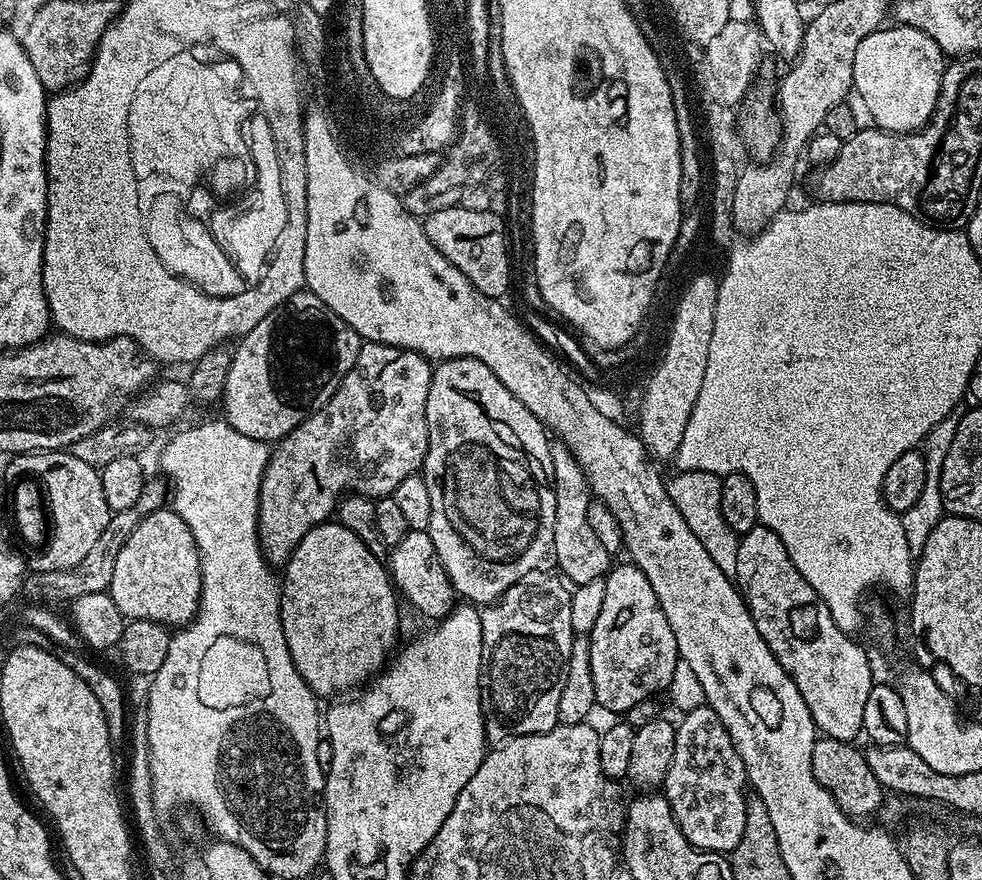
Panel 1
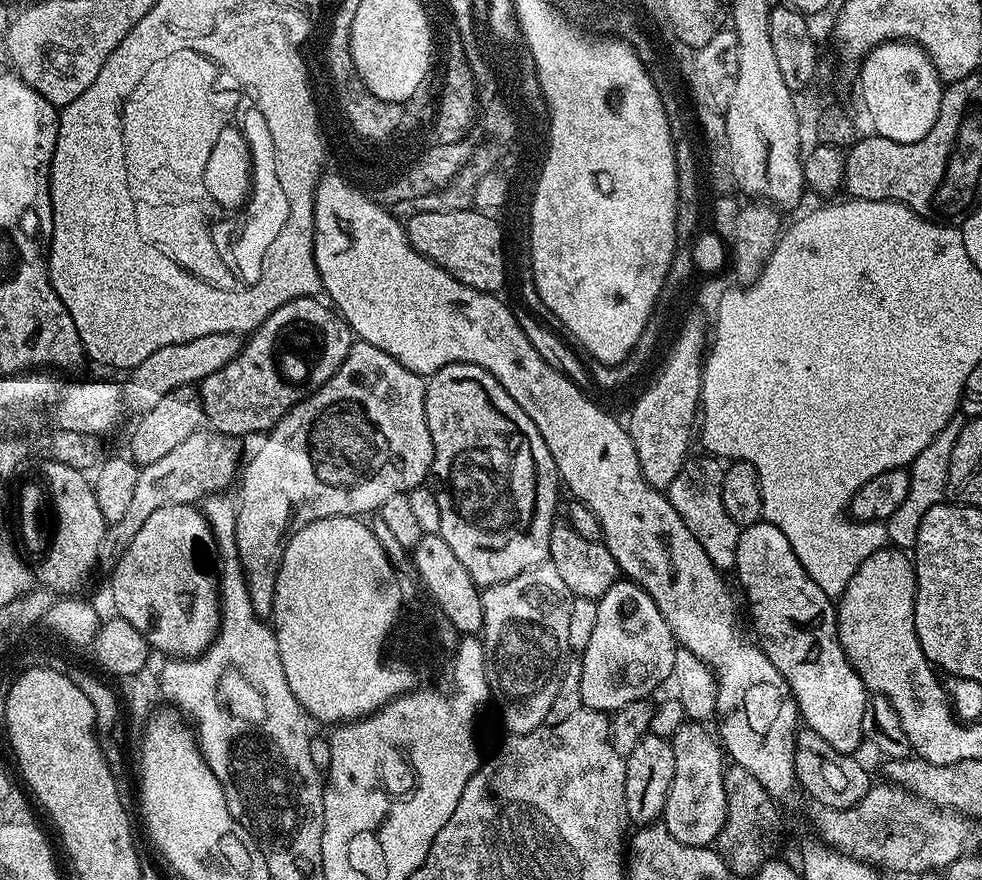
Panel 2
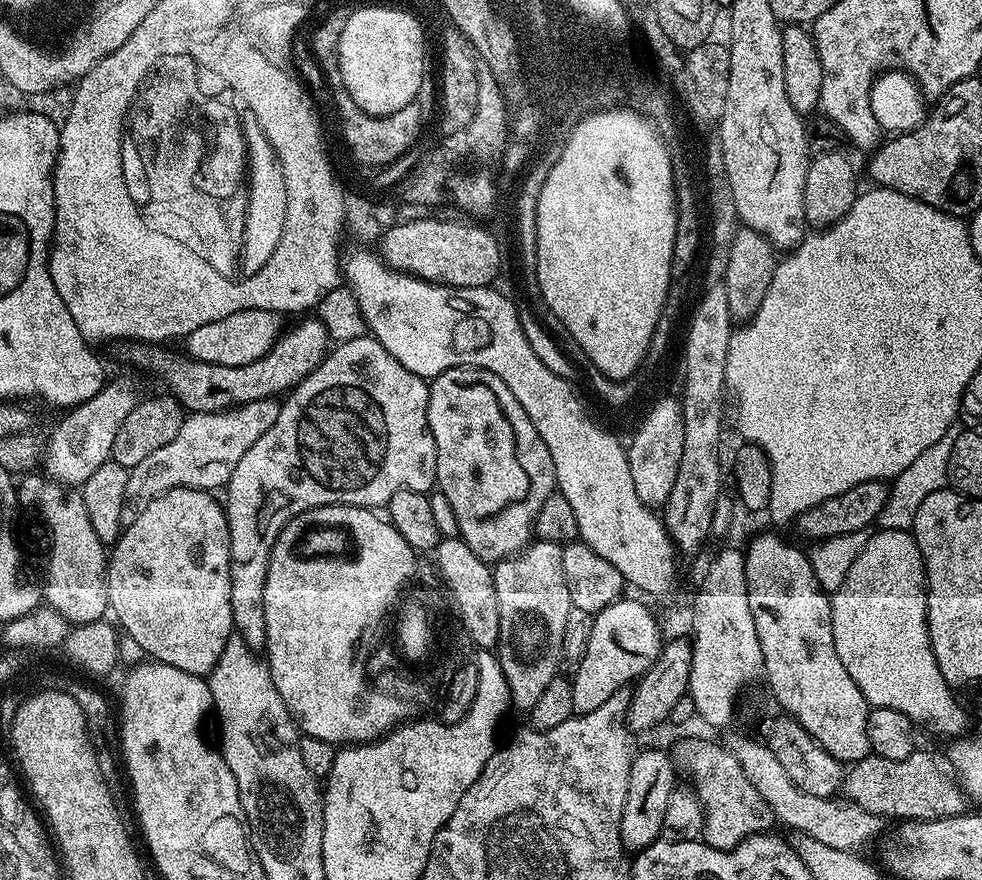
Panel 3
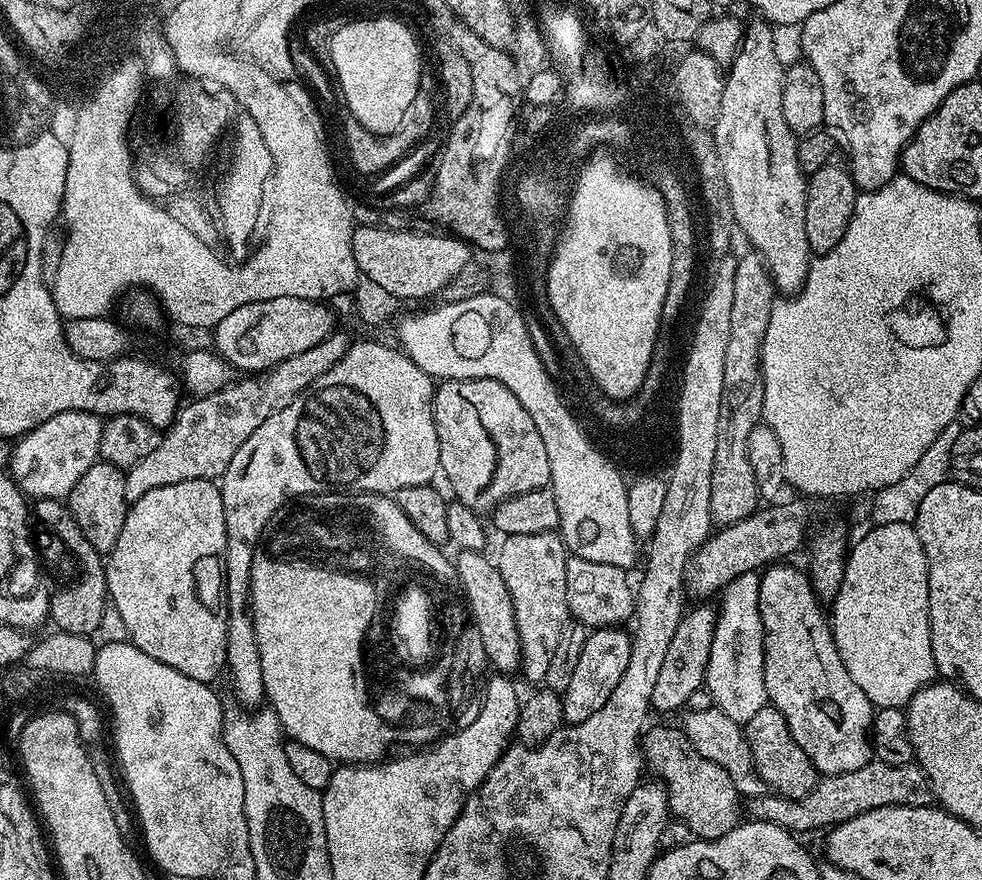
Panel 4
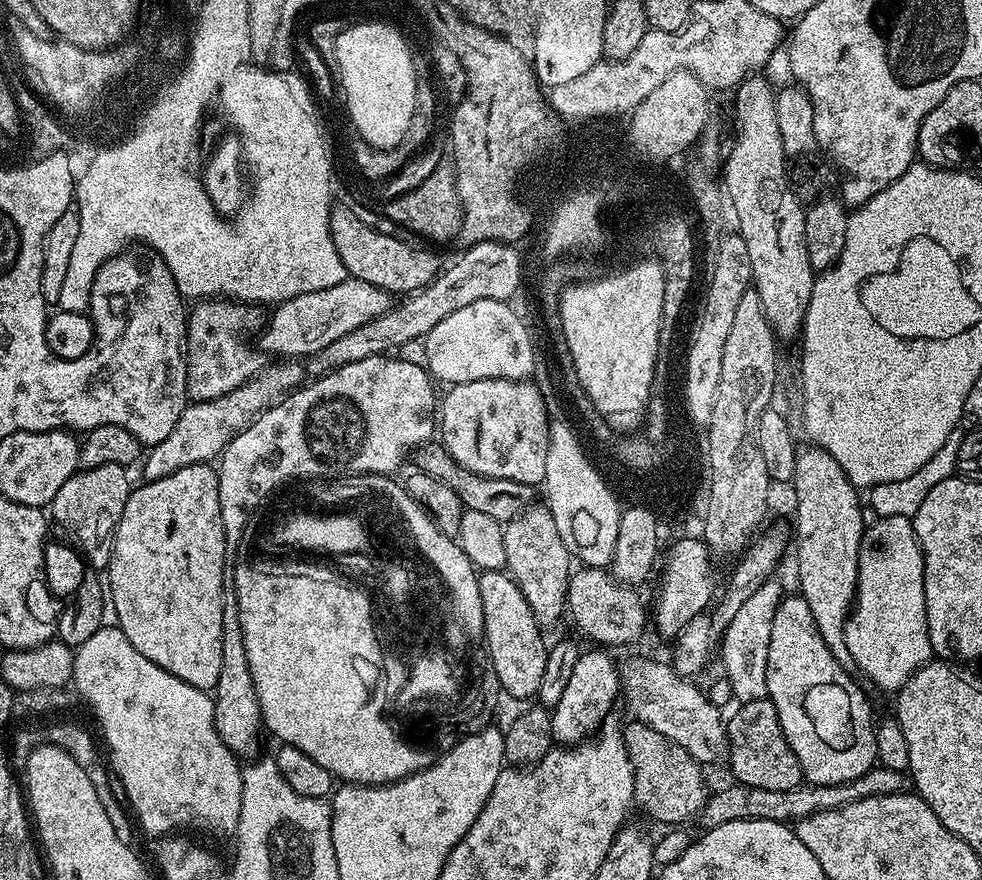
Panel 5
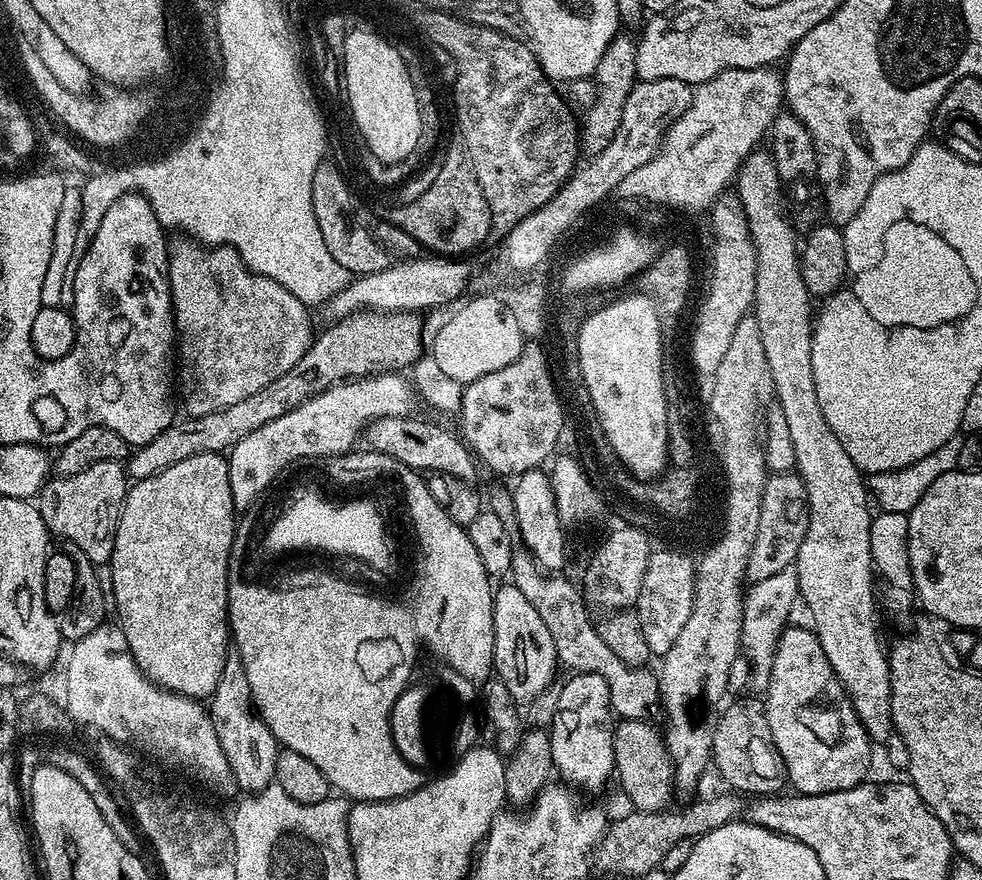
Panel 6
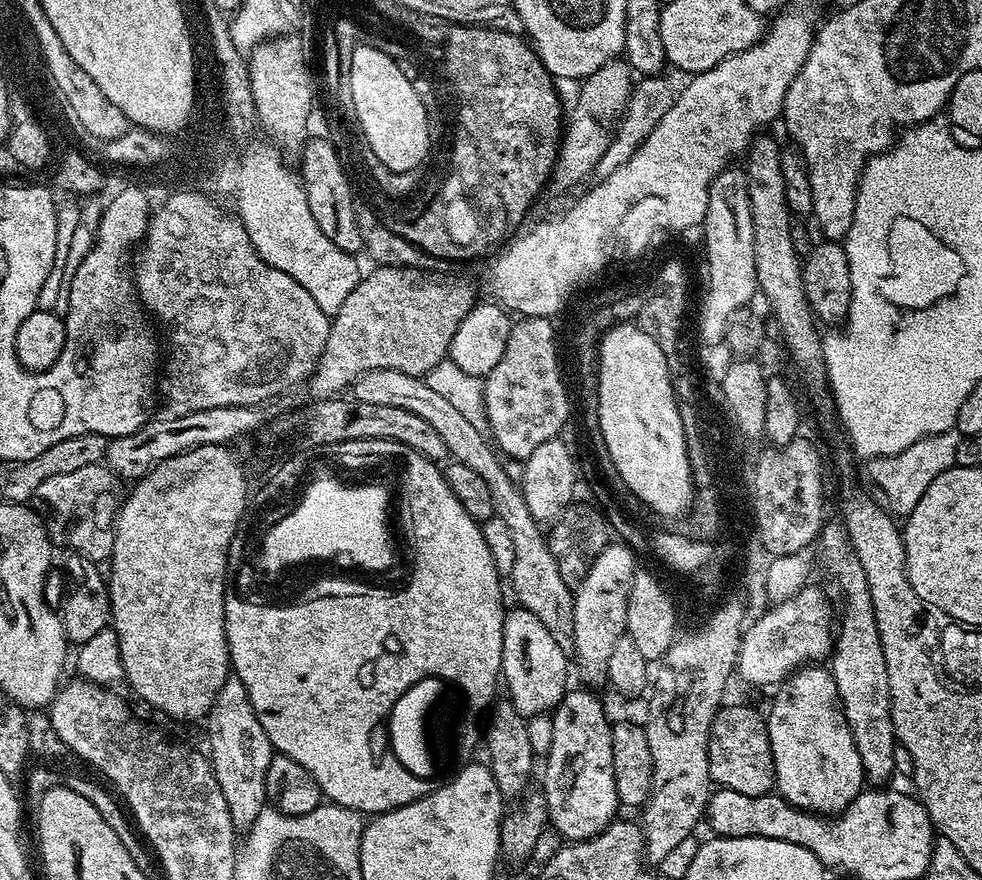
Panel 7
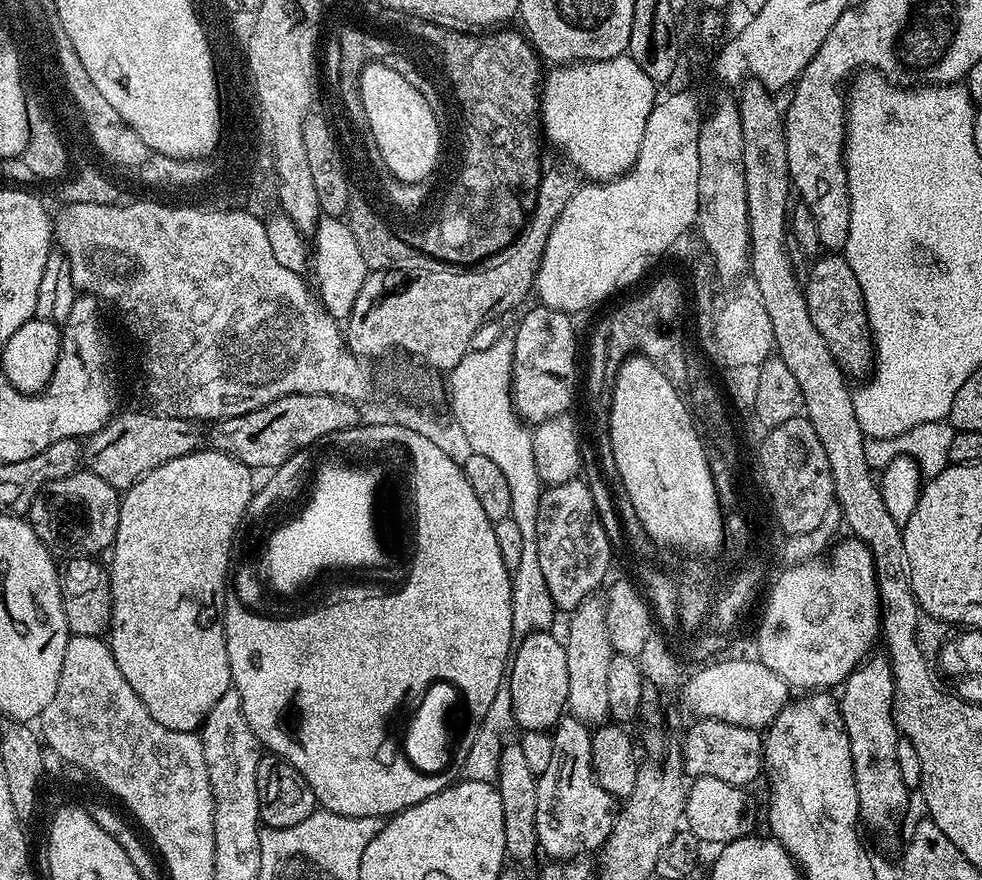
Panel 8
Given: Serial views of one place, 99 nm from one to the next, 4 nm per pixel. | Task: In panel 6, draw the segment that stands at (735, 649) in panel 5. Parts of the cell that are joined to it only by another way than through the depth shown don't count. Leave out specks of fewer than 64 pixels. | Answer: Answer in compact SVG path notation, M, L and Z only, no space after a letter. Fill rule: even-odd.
M795 567L782 570L770 578L762 578L762 582L751 585L747 589L744 598L744 613L742 614L742 638L740 647L743 654L737 656L734 666L730 666L730 682L728 692L732 694L744 694L751 682L759 690L767 689L770 682L770 670L774 666L774 654L776 644L785 628L789 627L788 615L792 607L800 600L800 587L796 577ZM748 660L752 668L748 665ZM736 692L736 693L734 693Z

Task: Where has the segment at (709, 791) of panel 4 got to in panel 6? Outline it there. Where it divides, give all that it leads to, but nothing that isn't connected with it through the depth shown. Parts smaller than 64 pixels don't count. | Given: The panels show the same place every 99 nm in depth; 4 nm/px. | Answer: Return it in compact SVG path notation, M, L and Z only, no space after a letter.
M647 719L620 720L615 725L612 733L616 759L614 776L615 779L620 779L620 788L628 795L635 811L662 812L673 803L671 800L672 796L674 797L674 769L670 754L664 745L661 729L648 723Z

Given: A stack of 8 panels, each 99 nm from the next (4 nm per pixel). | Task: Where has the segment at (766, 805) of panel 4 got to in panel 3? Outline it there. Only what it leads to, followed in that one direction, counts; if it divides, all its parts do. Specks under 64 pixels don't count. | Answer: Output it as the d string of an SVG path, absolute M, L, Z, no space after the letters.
M918 750L910 758L895 760L869 754L855 761L844 775L843 795L863 810L881 818L897 816L897 821L937 820L963 816L966 797L947 763L935 760L930 753Z

